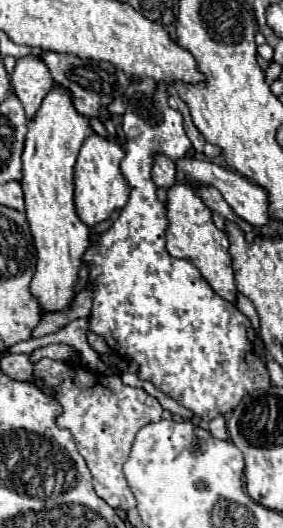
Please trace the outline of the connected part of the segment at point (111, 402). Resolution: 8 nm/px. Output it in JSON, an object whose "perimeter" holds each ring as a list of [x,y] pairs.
{"perimeter":[[[42,358],[34,364],[34,376],[52,390],[54,400],[62,406],[62,414],[58,416],[56,424],[72,432],[78,452],[92,472],[96,494],[116,510],[126,512],[134,508],[136,500],[122,474],[122,466],[126,462],[126,456],[130,454],[138,430],[146,424],[160,420],[160,402],[142,388],[122,384],[118,374],[102,376],[84,366],[74,368],[68,362],[58,362],[50,358]]]}

